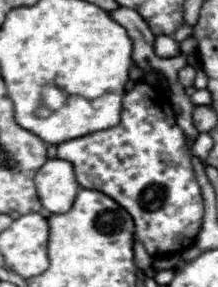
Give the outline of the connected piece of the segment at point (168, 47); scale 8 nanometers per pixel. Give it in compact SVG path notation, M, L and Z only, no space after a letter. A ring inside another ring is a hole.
M158 35L154 49L160 57L174 57L180 55L180 45L170 37L170 35Z

